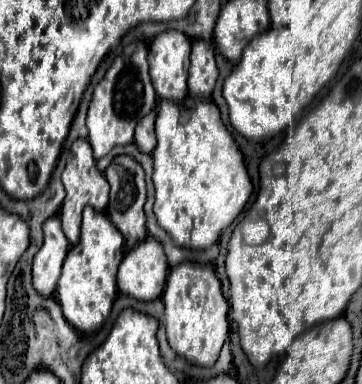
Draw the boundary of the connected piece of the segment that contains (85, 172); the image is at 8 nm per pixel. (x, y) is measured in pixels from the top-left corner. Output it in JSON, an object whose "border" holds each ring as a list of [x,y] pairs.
{"border":[[[76,140],[72,144],[66,168],[62,172],[62,182],[64,182],[64,188],[66,188],[66,198],[64,198],[64,204],[62,204],[62,210],[60,210],[60,222],[62,222],[64,234],[68,236],[70,244],[74,246],[80,240],[80,222],[82,222],[84,206],[92,206],[96,212],[102,212],[108,204],[108,192],[110,192],[108,180],[96,168],[96,160],[92,156],[92,146],[86,140]]]}

